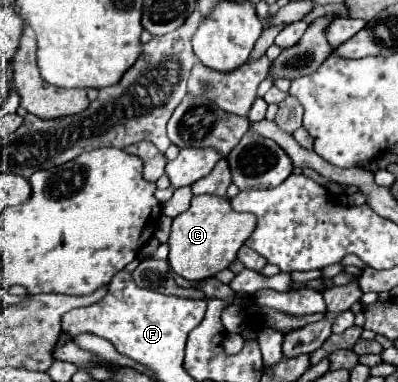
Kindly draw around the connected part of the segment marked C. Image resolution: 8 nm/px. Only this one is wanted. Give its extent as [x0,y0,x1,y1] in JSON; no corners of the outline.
[169,195,257,281]

